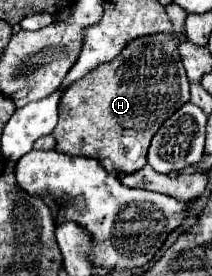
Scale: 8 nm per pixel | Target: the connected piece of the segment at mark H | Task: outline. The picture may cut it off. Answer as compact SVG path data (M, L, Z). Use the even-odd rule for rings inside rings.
M166 33L134 39L116 59L98 65L62 93L60 121L52 131L52 137L56 139L56 151L66 155L94 157L108 173L116 177L124 173L136 173L146 165L146 153L156 129L160 129L160 125L188 99L188 77L176 49L176 39Z

